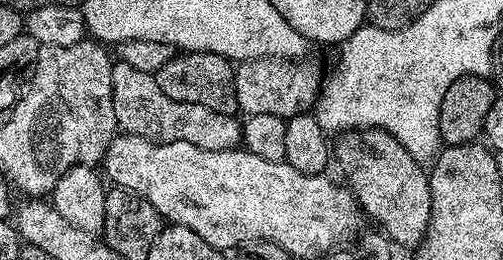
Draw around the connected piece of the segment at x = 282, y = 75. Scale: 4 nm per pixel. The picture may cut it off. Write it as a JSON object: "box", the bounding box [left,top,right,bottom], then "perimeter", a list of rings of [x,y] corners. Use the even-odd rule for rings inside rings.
{"box":[234,58,323,120],"perimeter":[[[265,58],[240,62],[234,70],[238,110],[244,115],[277,115],[289,120],[314,108],[323,85],[323,72],[315,63]]]}

